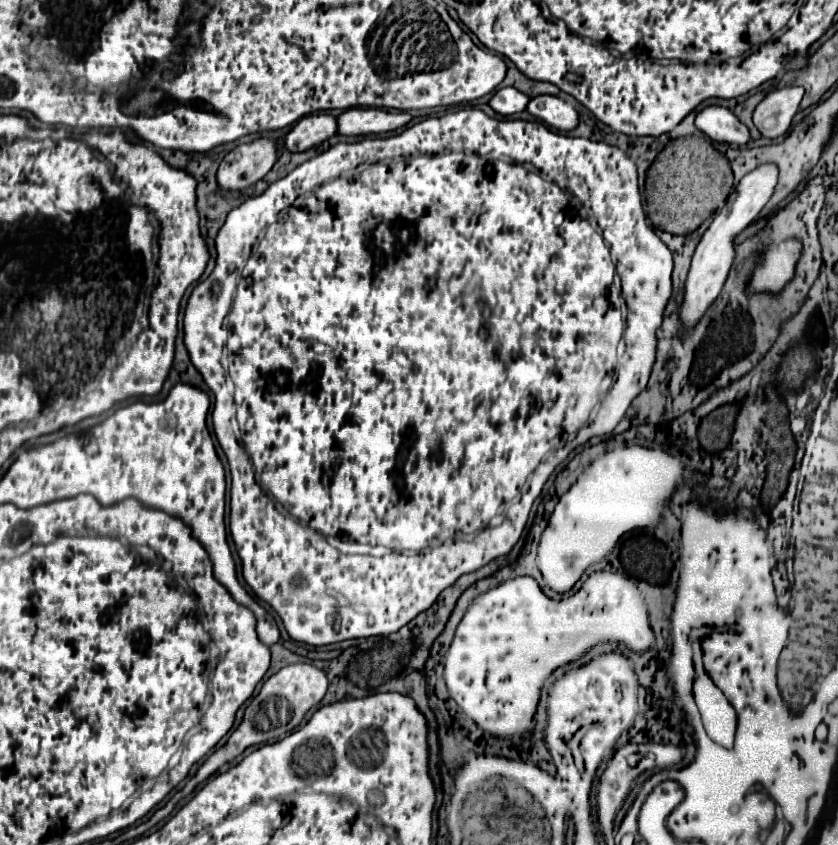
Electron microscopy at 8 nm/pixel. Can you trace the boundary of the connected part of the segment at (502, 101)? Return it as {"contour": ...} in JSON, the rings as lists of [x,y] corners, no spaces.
{"contour":[[[500,88],[492,98],[490,98],[490,106],[494,112],[502,114],[502,116],[512,116],[516,112],[522,112],[528,104],[528,96],[518,92],[516,88]]]}

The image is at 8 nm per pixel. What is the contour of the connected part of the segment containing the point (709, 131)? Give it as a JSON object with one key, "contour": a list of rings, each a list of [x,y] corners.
{"contour":[[[710,104],[696,114],[696,128],[702,130],[708,138],[728,144],[746,144],[750,140],[748,128],[734,116],[726,106]]]}

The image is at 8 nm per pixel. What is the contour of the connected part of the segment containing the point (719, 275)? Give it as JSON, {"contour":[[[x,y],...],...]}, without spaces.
{"contour":[[[760,164],[756,170],[746,174],[740,180],[740,184],[734,188],[734,192],[728,196],[726,206],[714,218],[710,228],[704,232],[704,236],[696,248],[696,254],[692,258],[692,266],[690,266],[686,290],[684,290],[684,302],[682,302],[682,310],[680,310],[680,316],[686,326],[696,324],[700,320],[700,314],[704,314],[708,304],[712,304],[716,300],[716,296],[720,294],[724,280],[732,268],[734,256],[736,256],[734,240],[766,206],[766,202],[770,200],[770,196],[774,192],[776,180],[778,180],[778,168],[774,164]]]}

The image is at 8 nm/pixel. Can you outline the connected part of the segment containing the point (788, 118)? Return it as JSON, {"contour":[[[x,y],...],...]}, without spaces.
{"contour":[[[788,86],[770,92],[754,110],[754,126],[766,138],[778,138],[788,132],[798,104],[804,96],[804,88]]]}

